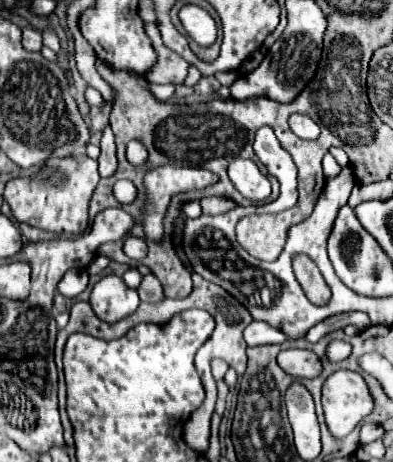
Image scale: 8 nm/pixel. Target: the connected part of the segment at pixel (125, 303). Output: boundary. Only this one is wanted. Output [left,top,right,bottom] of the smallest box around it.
[90,275,140,325]

